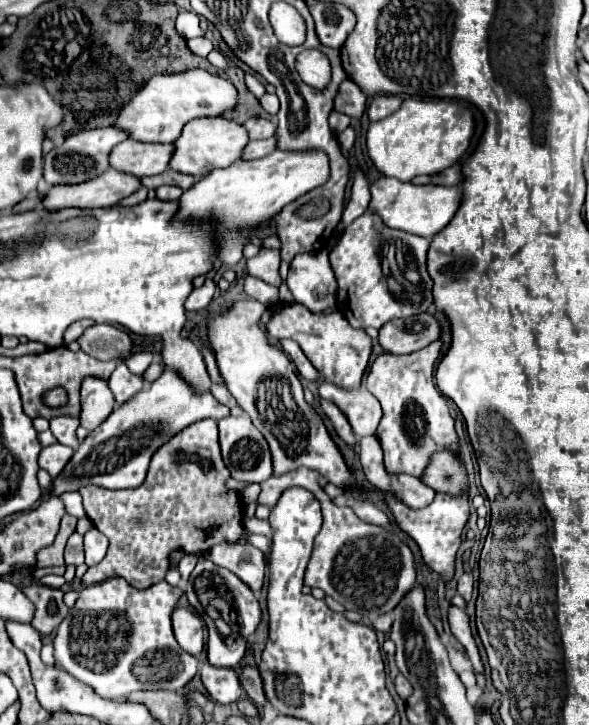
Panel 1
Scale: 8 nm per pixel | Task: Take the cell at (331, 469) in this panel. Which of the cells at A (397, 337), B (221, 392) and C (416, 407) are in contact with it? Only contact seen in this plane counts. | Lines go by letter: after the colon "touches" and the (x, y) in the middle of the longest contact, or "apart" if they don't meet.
A: apart
B: touches (231, 393)
C: apart

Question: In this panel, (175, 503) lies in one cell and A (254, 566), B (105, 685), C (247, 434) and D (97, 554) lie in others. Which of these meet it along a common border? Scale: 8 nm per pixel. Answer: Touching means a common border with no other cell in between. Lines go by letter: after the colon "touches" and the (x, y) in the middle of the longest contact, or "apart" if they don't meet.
A: touches (225, 542)
B: touches (126, 581)
C: touches (221, 451)
D: touches (108, 545)

